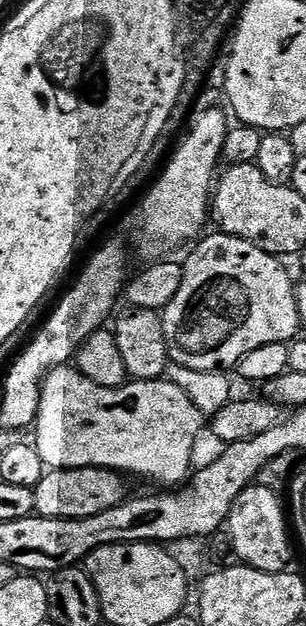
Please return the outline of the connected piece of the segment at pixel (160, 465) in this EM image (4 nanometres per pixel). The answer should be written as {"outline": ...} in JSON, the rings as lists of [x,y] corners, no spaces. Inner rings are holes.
{"outline":[[[65,366],[53,370],[40,388],[34,443],[42,462],[52,470],[108,468],[129,477],[141,476],[156,484],[180,486],[189,479],[188,467],[192,464],[192,451],[196,448],[196,439],[200,436],[203,424],[205,427],[206,420],[198,406],[194,406],[190,398],[186,398],[186,394],[182,394],[182,390],[178,390],[178,386],[174,386],[167,378],[132,380],[121,388],[107,388],[98,386],[98,382],[90,382],[90,378],[83,376],[79,368]]]}

